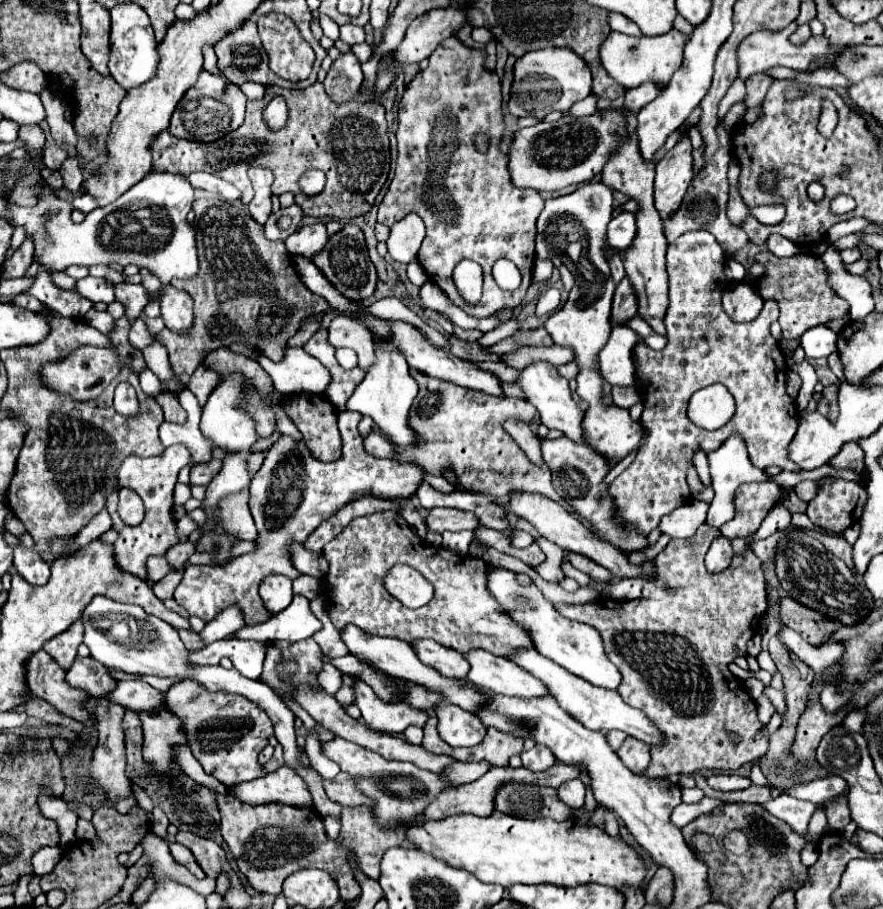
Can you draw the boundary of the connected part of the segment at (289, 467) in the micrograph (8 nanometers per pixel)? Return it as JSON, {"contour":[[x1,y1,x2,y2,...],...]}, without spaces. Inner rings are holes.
{"contour":[[338,412,338,430,342,436,342,456,336,462,322,462,316,460,310,452,310,448,302,442,302,440,294,440,290,436,280,436,278,442,274,442,268,450,266,450,266,458,262,468,254,474,252,480,252,490,250,490,250,512,252,518,256,522,258,528,258,550,250,552,250,554,242,554,240,558,232,560,228,566,220,568,220,566,192,566,188,564,184,568,184,576,180,580,180,584,174,590,174,600,190,614,190,616,198,616,204,622,216,618,222,610,226,610,228,606,238,606,242,610,244,622,246,626,254,626,260,622,266,622,270,616,273,616,264,607,263,601,258,596,258,584,262,582,264,576,272,574,272,572,280,572,286,574,290,578,300,576,298,570,292,568,290,562,290,554,288,554,288,546,292,540,296,542,304,542,308,538,308,534,324,520,328,520,330,516,334,516,338,510,342,510,346,504,354,502,360,496,378,496,378,498,400,498,400,496,414,496,418,484,424,478,422,468,412,466,412,464,400,464,394,460,380,460,370,456,364,446,362,446,362,438,358,431,358,424,362,420,360,412]]}

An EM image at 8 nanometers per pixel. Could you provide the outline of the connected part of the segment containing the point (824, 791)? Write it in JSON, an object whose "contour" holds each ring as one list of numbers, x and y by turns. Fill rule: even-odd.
{"contour":[[828,776,828,778,820,778,808,784,800,784,792,790,788,790,788,794,792,794,798,800,808,800,812,804,822,804,834,796,838,796,840,792,844,792,846,782,838,776]]}

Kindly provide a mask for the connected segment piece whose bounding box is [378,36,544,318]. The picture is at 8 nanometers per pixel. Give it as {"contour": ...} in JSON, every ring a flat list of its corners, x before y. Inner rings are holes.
{"contour":[[450,36,432,52,430,66,426,70,420,70,406,86,402,100,398,104,398,130,396,130,398,164,394,178,378,206,378,222,386,226,392,226,394,222,402,220,408,212,414,212,424,220,426,238,418,252,418,262,426,270,428,278,448,294,452,304,456,304,468,316,474,318,486,318,504,306,518,308,522,304,522,298,526,296,528,286,532,284,536,218,544,208,544,200,538,196,536,190,520,190,514,188,514,184,510,182,510,174,506,168,508,158,506,154,498,152,498,144,504,130,500,78,494,70,488,70,484,66,484,60,486,50,468,48,456,36],[476,134,488,136,486,152,480,152,478,146,474,144],[464,258,478,262,484,272,484,294,480,304,476,306,466,304,452,282,452,270],[498,258,508,258,518,266,522,274,522,284,518,290,506,292,500,290,498,284,494,282,492,264]]}

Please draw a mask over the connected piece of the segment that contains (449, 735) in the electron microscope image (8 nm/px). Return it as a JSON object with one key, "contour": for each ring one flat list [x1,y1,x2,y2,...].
{"contour":[[442,702,436,708,436,716,440,738,450,746,476,746,486,734,486,726,480,724,478,716,472,716,472,712,464,712,452,704]]}

